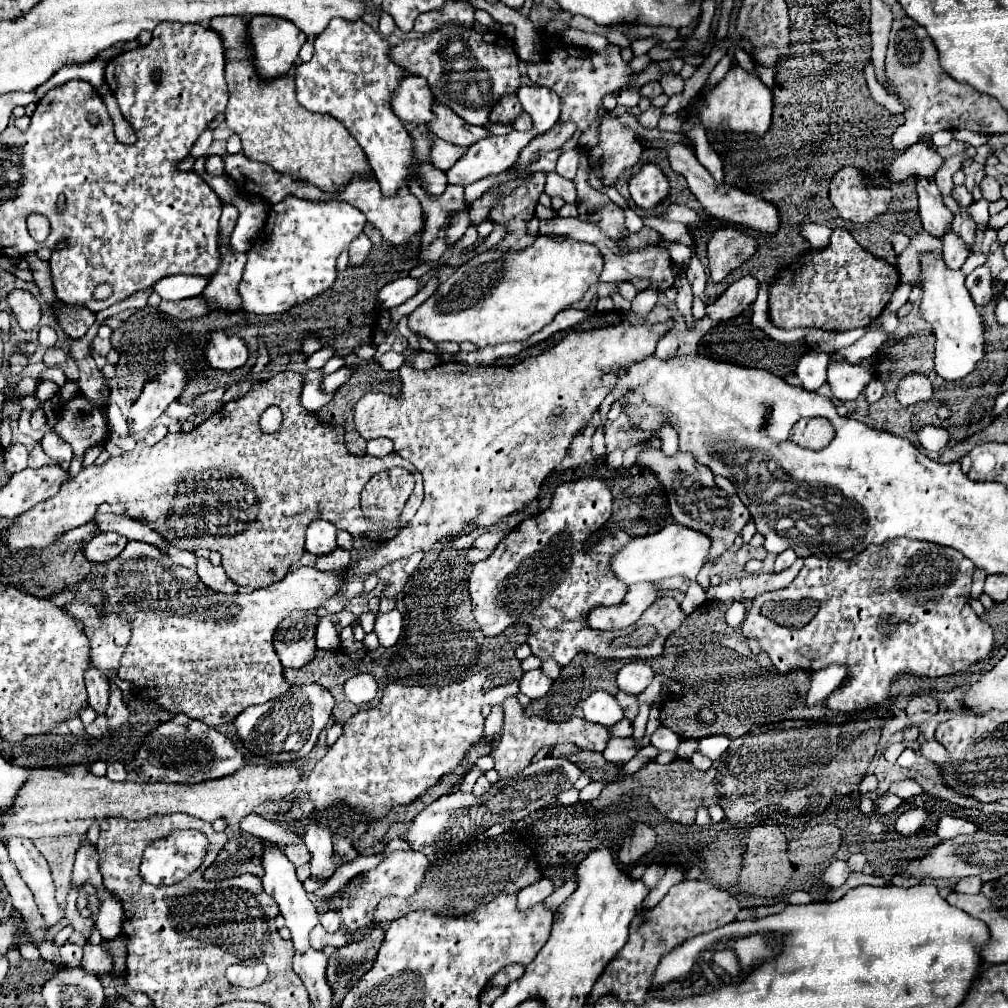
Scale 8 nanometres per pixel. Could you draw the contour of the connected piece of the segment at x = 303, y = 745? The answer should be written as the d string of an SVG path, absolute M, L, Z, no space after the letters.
M295 685L281 699L271 699L267 703L249 707L233 721L243 747L247 749L249 763L261 765L277 765L285 761L293 761L305 757L317 743L319 733L331 719L331 709L335 701L333 695L317 685Z

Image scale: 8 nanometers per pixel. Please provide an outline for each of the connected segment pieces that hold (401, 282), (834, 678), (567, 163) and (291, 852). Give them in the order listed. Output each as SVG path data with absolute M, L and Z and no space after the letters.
M403 277L403 279L397 279L391 285L383 287L381 293L377 293L377 301L381 305L381 311L385 311L385 309L405 303L417 291L419 291L419 281L411 279L411 277Z
M837 663L813 673L813 681L811 681L807 703L815 705L817 701L827 699L831 695L831 691L835 691L841 685L845 675L847 675L847 667L845 665L837 665Z
M579 147L565 151L557 161L557 173L565 179L575 179L575 173L577 173L577 167L579 167L579 157L581 157Z
M305 845L286 846L284 847L283 852L293 864L296 864L296 866L309 862L311 858L310 853Z

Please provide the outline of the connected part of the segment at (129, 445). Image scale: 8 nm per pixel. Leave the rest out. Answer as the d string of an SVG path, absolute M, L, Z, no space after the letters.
M109 431L109 437L107 437L107 441L109 443L113 443L113 445L117 445L119 449L123 449L123 451L131 451L133 447L135 447L135 439L133 437L119 437L119 435L115 435L113 431Z

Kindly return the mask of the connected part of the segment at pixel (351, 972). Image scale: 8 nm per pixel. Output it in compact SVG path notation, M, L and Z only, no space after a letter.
M379 923L367 935L363 935L361 941L337 949L329 957L327 981L335 991L335 1003L341 1003L345 993L349 993L349 989L353 987L353 983L357 983L357 979L361 979L371 969L383 939L385 927Z

